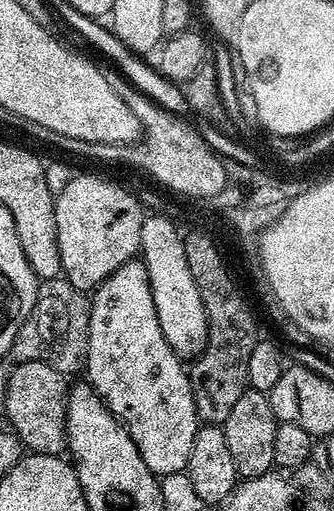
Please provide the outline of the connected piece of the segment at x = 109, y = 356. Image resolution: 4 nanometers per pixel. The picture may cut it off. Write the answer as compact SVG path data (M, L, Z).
M143 261L122 264L122 268L114 271L91 295L87 370L87 381L96 389L96 395L108 405L112 415L126 428L138 452L142 452L146 468L158 476L187 471L190 448L194 448L194 436L202 423L196 417L189 371L174 348L166 344L166 336L162 336L162 324L158 324L158 312L154 308L154 296L150 292L150 280Z

